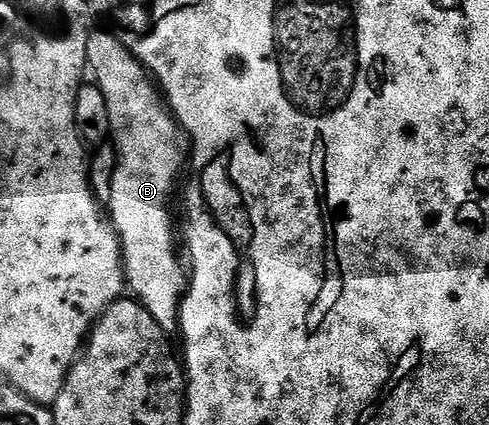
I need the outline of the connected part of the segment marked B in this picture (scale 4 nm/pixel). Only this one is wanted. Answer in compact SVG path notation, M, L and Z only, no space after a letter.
M107 29L89 30L86 41L87 70L96 87L102 89L106 105L110 112L112 126L111 142L116 148L118 165L114 169L114 182L111 185L110 201L106 204L109 220L114 227L123 253L125 284L129 292L162 326L164 332L174 335L179 332L180 300L188 288L188 275L179 259L174 256L178 233L174 231L172 199L176 191L176 182L180 179L180 170L186 167L186 139L180 130L176 116L172 114L164 101L160 88L153 76L132 56L111 31Z

